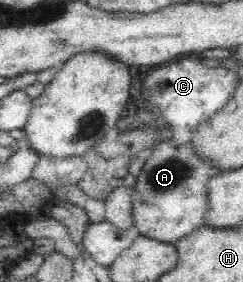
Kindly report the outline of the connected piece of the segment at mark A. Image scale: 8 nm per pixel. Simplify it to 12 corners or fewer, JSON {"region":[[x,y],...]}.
{"region":[[159,144],[136,176],[133,232],[174,243],[204,224],[212,163]]}

